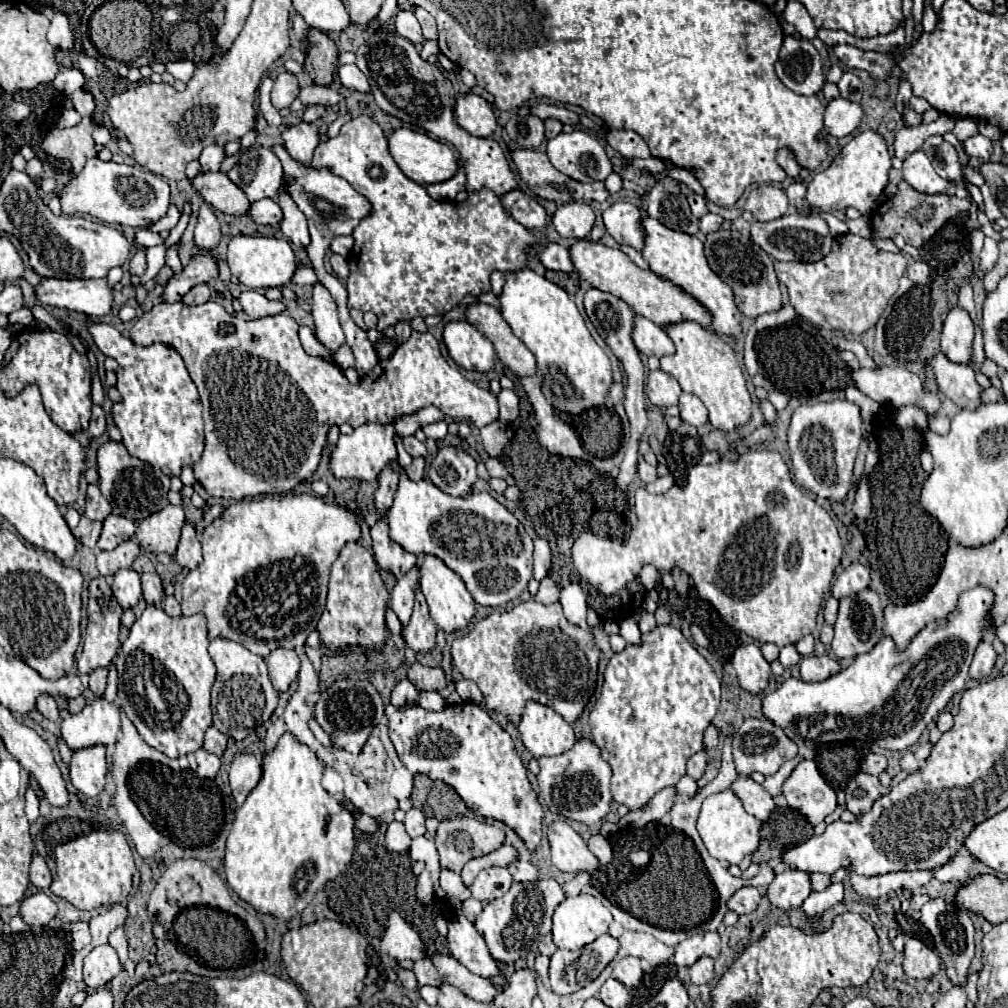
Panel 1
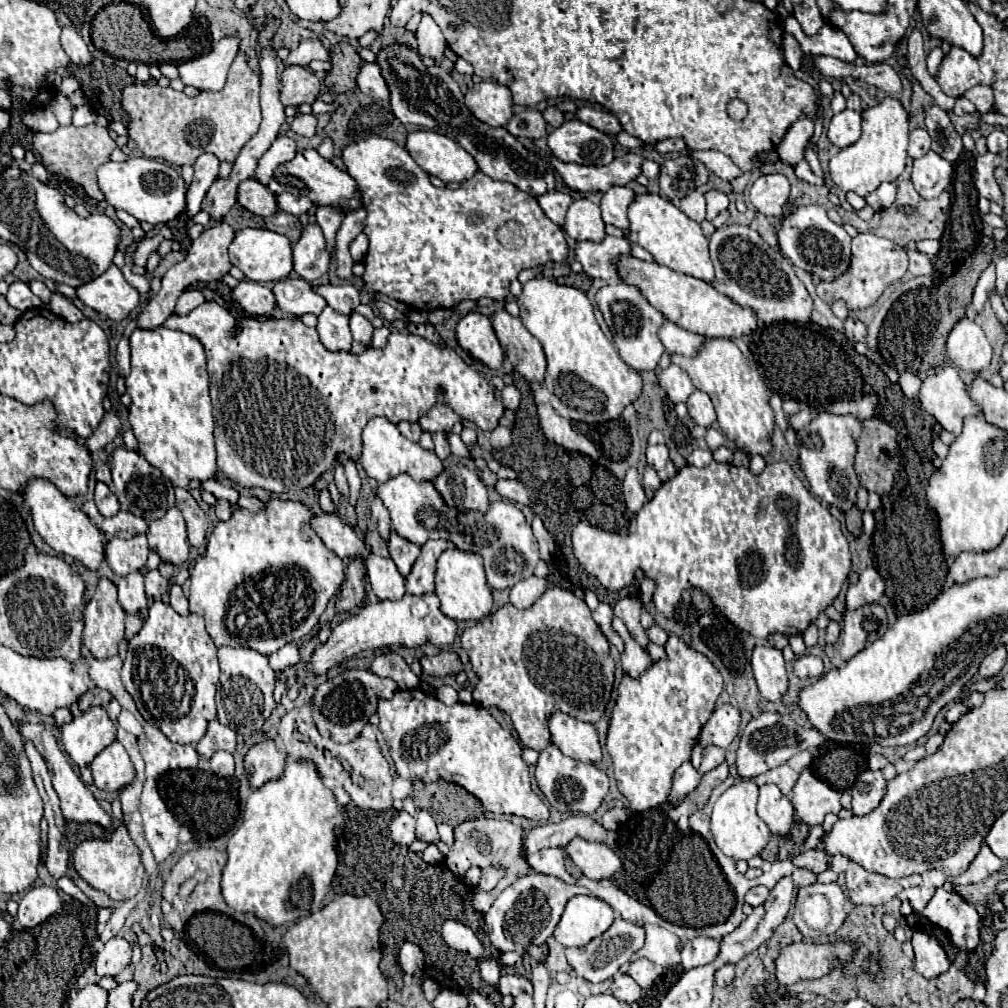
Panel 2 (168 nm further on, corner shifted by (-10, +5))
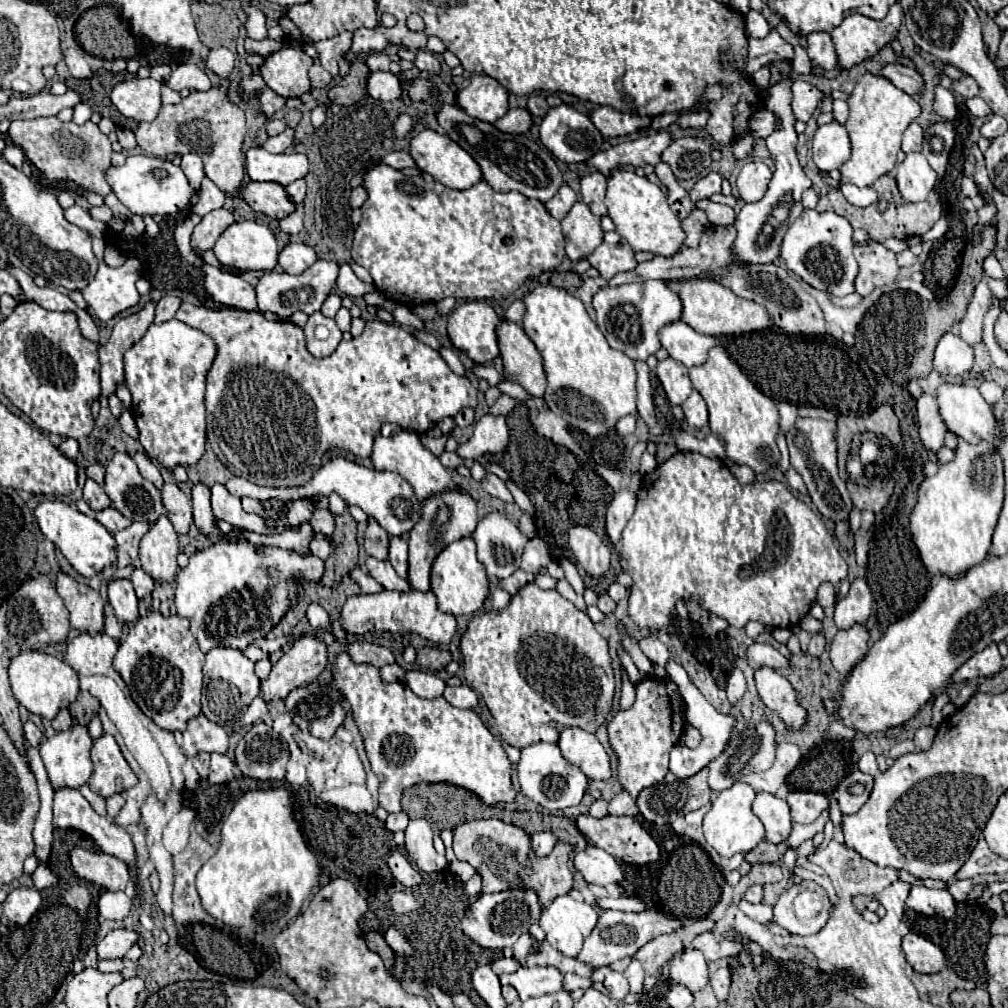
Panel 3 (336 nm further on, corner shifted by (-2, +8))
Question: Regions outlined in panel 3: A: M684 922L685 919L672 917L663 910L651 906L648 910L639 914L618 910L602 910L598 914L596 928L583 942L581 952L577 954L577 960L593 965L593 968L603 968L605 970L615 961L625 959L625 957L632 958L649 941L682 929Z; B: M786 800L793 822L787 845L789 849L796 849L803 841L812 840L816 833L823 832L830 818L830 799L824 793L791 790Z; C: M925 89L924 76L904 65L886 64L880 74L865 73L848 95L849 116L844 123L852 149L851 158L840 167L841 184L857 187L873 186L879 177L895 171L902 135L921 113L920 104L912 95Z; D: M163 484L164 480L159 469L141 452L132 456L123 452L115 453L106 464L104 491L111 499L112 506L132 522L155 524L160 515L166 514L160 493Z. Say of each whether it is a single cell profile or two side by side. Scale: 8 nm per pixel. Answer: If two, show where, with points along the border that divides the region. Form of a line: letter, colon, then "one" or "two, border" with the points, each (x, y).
A: one
B: two, border (828, 807), (812, 823), (793, 823)
C: two, border (879, 74), (885, 76), (896, 86), (911, 95)
D: two, border (132, 456), (131, 458), (140, 474), (159, 490)

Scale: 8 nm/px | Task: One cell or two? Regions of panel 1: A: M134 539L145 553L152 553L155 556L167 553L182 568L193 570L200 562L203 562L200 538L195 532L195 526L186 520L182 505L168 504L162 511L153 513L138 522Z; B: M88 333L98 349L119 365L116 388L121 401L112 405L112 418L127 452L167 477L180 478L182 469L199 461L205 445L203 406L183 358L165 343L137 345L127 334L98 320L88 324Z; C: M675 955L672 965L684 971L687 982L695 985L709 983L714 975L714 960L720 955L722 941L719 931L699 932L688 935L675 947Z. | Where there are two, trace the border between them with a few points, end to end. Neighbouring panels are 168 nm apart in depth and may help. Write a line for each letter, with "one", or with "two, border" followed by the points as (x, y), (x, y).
A: two, border (185, 519), (180, 529), (174, 557)
B: one
C: two, border (714, 959), (706, 955), (701, 956), (684, 971)

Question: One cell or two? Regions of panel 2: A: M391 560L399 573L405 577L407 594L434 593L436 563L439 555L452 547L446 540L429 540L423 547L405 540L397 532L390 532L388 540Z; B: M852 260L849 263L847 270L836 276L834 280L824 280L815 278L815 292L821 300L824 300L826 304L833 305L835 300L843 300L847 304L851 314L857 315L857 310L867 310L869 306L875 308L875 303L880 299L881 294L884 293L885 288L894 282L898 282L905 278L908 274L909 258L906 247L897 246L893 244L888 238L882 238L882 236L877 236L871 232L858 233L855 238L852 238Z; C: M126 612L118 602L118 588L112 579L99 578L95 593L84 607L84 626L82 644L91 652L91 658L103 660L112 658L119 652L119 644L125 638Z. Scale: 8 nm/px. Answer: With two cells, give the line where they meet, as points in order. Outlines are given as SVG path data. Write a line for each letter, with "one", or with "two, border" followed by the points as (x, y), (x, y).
A: two, border (421, 547), (420, 553), (410, 567), (406, 577)
B: one
C: one

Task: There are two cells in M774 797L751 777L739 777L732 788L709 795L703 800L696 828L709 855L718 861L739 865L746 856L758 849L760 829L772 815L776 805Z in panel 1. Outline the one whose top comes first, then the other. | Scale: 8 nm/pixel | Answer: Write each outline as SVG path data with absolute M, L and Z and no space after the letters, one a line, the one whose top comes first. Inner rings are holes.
M739 777L732 783L732 789L743 802L745 811L761 824L765 824L776 809L774 797L751 777Z
M732 788L705 798L696 822L697 831L709 855L718 861L728 861L735 865L739 865L744 857L752 856L758 849L761 827L761 822L745 811L743 802Z

